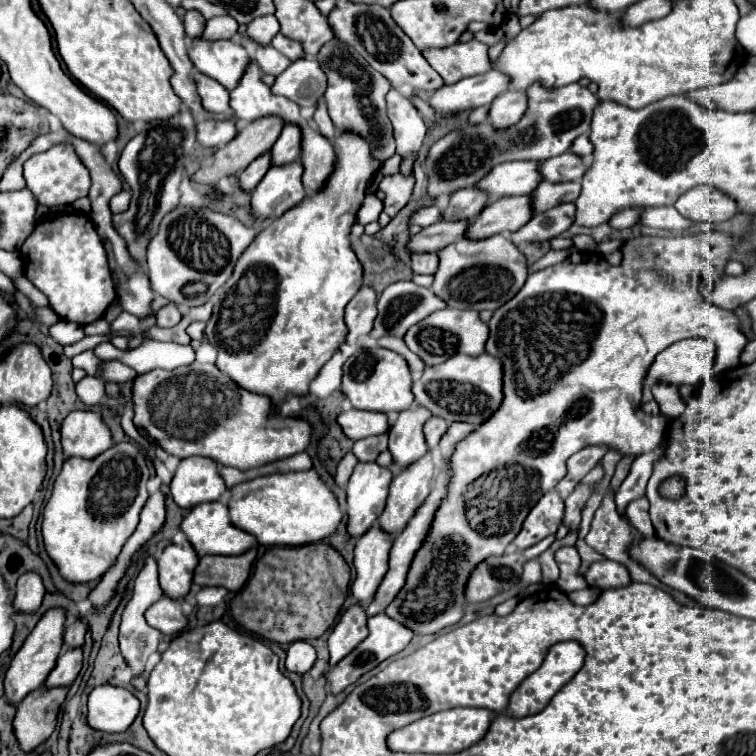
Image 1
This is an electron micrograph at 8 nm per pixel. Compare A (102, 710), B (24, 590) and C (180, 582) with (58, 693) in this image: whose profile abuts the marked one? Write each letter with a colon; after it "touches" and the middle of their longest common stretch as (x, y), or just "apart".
A: apart
B: apart
C: apart

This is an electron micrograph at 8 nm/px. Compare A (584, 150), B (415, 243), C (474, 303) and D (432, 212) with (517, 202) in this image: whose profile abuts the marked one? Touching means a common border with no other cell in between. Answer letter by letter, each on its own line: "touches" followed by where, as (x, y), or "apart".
A: apart
B: touches (465, 228)
C: touches (484, 237)
D: apart

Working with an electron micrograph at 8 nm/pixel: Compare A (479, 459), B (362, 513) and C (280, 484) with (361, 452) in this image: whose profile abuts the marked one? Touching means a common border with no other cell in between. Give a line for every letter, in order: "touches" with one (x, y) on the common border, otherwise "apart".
A: apart
B: touches (367, 461)
C: apart

